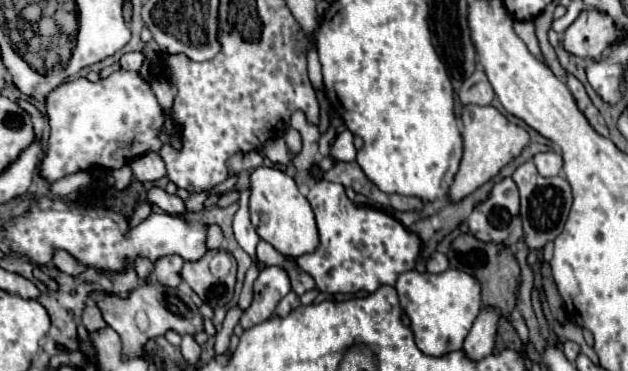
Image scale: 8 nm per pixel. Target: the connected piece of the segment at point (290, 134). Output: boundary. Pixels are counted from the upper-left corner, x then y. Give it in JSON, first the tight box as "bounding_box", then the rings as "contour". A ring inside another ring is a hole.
{"bounding_box":[283,128,301,154],"contour":[[[287,128],[287,130],[285,130],[285,134],[283,134],[283,138],[285,138],[285,142],[287,142],[287,146],[289,146],[289,150],[291,150],[293,154],[301,150],[301,136],[299,136],[299,132],[297,132],[297,130]]]}

